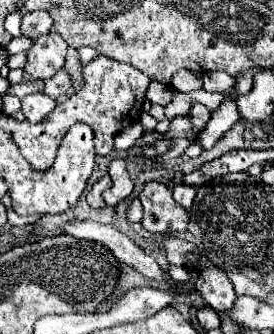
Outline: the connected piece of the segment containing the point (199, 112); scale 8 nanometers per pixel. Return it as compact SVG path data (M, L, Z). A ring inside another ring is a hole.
M195 104L195 106L191 108L189 116L193 118L193 128L195 128L197 132L201 132L201 130L205 128L207 120L209 120L209 108L203 106L203 104Z

